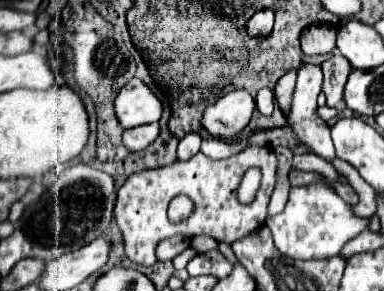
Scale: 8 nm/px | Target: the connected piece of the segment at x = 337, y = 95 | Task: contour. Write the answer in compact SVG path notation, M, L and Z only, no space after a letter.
M335 52L321 64L321 70L323 70L323 92L327 94L327 106L337 106L337 102L343 98L343 88L351 72L351 66L347 64L347 60L343 60L343 56Z

